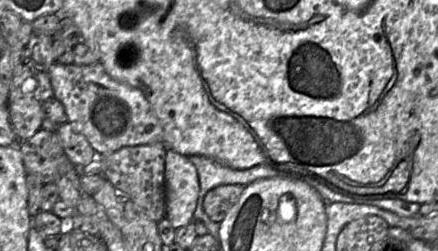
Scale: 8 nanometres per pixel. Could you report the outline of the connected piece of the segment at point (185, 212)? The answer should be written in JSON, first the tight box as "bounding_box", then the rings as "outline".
{"bounding_box":[165,149,200,230],"outline":[[[167,149],[165,183],[166,218],[176,230],[193,222],[200,190],[195,165],[185,155]]]}

